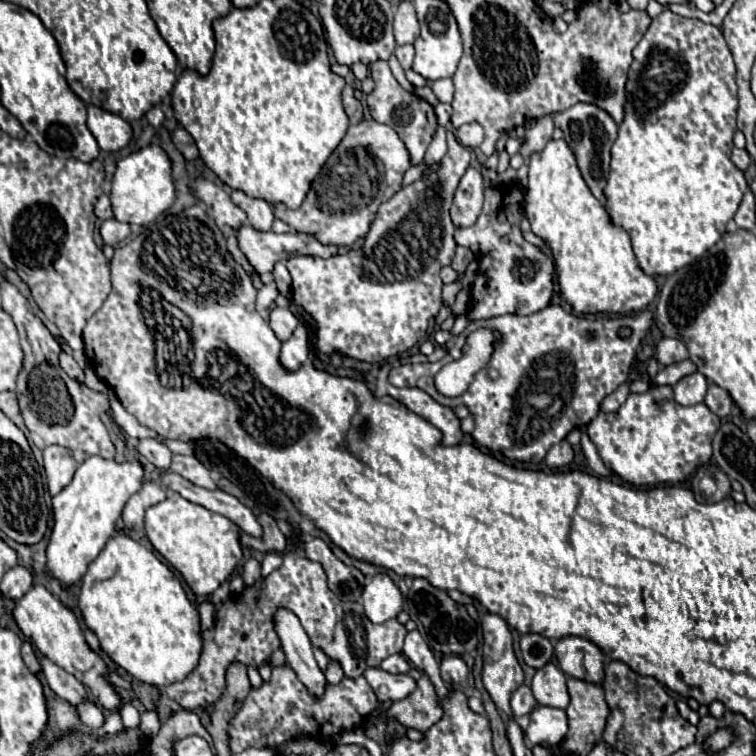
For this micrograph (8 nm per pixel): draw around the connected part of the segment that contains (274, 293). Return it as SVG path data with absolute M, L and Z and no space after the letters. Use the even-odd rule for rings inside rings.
M270 282L258 290L256 297L256 309L258 312L263 313L268 311L274 306L275 299L279 295L276 283Z

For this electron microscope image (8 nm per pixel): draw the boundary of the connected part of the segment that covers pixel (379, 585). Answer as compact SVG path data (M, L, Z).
M379 573L363 591L363 607L373 623L383 623L403 609L403 595L387 573Z

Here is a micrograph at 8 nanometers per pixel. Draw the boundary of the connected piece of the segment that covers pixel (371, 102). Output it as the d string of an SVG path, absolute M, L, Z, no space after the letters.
M375 61L371 65L371 77L375 81L375 89L367 95L367 105L369 105L371 117L377 123L391 125L395 129L395 133L401 137L401 141L405 143L405 147L411 155L411 163L421 163L423 155L425 155L425 151L433 139L433 133L437 129L437 117L435 117L433 107L425 99L417 97L415 93L405 91L397 83L397 79L393 77L387 61Z

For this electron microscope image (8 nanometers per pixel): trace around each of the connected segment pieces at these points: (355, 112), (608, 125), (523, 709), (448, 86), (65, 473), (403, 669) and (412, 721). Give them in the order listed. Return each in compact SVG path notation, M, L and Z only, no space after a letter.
M347 85L343 91L343 105L345 105L345 113L349 117L349 121L355 125L357 121L363 119L363 107L361 103L353 97L353 89Z
M577 103L573 107L569 107L563 113L557 113L555 117L555 125L563 129L565 133L565 141L573 147L575 157L577 157L577 165L581 169L581 175L585 179L585 183L589 185L591 193L605 203L605 181L609 175L609 151L613 147L613 141L617 139L617 123L613 121L613 117L609 117L609 113L605 113L603 109L597 109L597 105L585 105L585 103Z
M521 685L511 697L511 709L513 709L515 717L529 715L535 709L535 705L537 705L537 701L535 701L535 697L527 685Z
M443 77L443 79L437 79L437 81L431 81L429 83L433 93L437 95L437 99L441 103L451 103L453 101L453 83L449 77Z
M49 445L43 451L43 457L45 457L45 473L47 473L49 491L51 495L57 495L73 479L77 461L73 461L73 453L69 453L69 449L65 449L63 445Z
M391 655L381 663L381 669L389 671L389 673L409 673L411 665L403 655Z
M423 675L417 681L417 689L409 697L391 703L385 717L393 717L405 727L425 733L441 719L441 701L433 683Z

